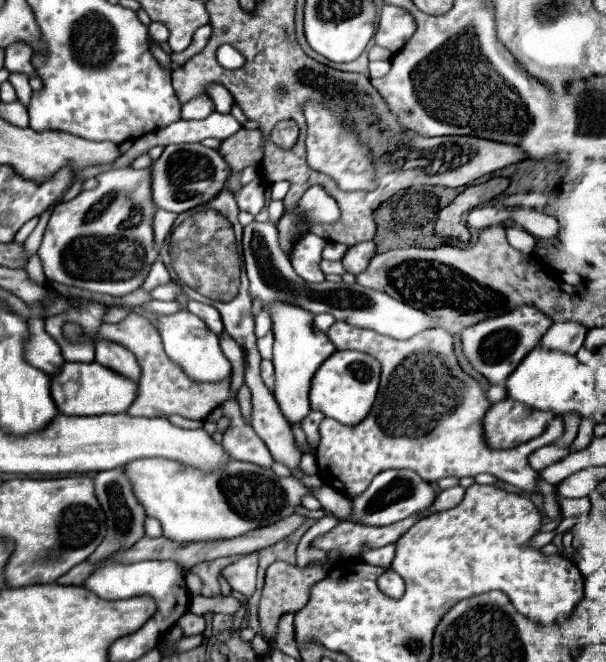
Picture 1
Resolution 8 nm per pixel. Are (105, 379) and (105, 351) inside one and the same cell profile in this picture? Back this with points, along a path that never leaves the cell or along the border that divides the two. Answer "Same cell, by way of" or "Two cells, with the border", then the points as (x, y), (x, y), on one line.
Two cells, with the border (94, 361), (138, 384)

